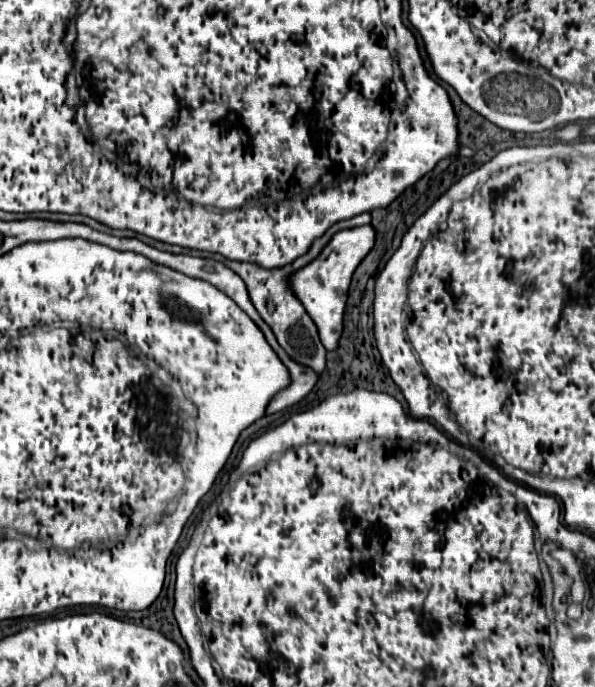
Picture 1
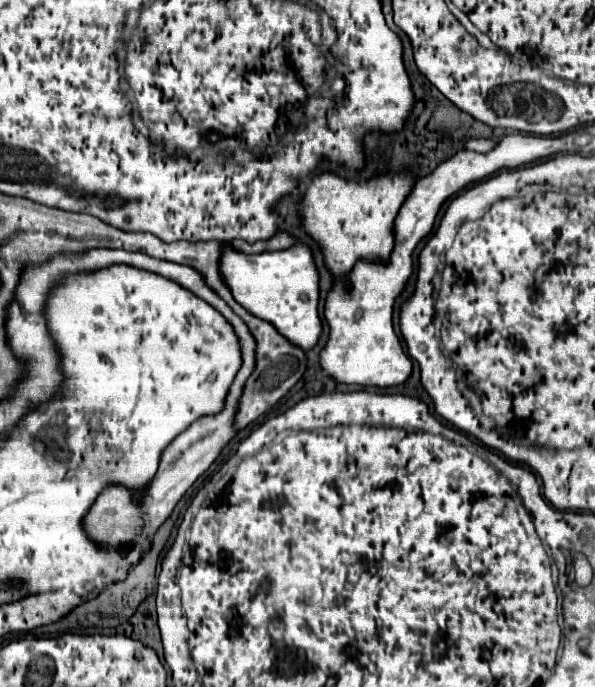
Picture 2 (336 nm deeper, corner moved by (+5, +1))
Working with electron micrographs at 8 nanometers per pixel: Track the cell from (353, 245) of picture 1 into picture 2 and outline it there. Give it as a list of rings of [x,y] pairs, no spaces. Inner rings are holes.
[[[293,244],[291,248],[263,254],[243,254],[225,246],[219,256],[219,274],[233,298],[249,314],[273,324],[285,340],[303,350],[311,350],[317,344],[323,330],[317,312],[319,276],[309,246]]]

